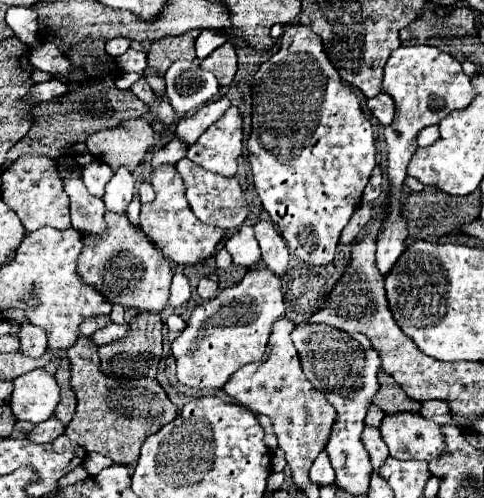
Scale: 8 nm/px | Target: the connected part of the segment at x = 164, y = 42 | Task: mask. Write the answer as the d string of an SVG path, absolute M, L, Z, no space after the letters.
M199 29L187 31L177 37L165 37L151 43L151 49L147 53L147 67L153 69L157 75L165 75L169 65L175 61L193 61L195 55L195 39L199 35Z

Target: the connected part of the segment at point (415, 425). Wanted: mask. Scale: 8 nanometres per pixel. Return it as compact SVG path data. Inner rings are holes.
M395 413L385 415L381 425L383 441L395 459L421 459L431 461L445 453L443 425L427 421L421 413Z

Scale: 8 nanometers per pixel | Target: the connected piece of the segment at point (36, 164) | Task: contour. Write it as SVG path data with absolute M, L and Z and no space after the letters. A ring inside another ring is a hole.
M23 155L13 161L1 173L1 199L17 213L25 231L35 231L39 227L55 227L69 229L69 197L61 185L61 177L57 173L57 165L51 157L31 157Z

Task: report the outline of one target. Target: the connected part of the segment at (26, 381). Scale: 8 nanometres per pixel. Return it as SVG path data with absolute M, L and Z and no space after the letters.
M33 369L13 379L13 385L15 389L9 405L17 421L25 421L35 427L53 417L59 403L59 385L55 383L55 377L41 369Z

